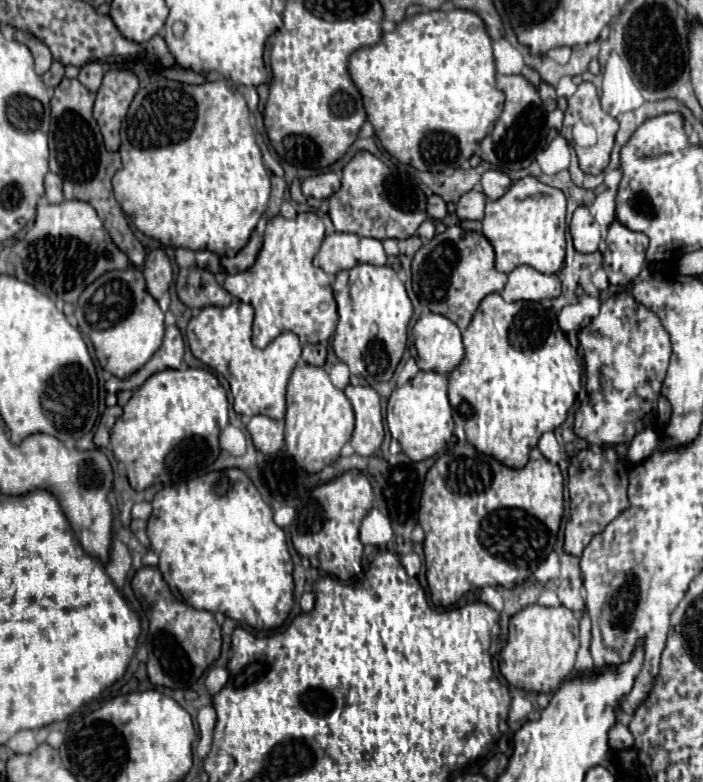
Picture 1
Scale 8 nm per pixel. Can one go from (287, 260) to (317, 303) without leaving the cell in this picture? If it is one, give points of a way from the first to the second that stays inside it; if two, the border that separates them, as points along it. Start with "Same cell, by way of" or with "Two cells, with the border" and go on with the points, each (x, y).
Same cell, by way of (301, 284)

